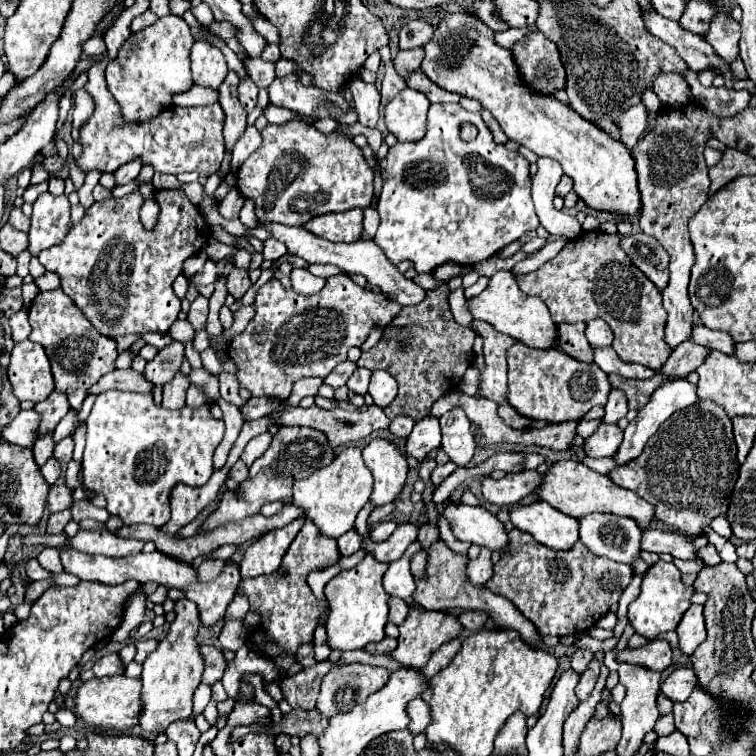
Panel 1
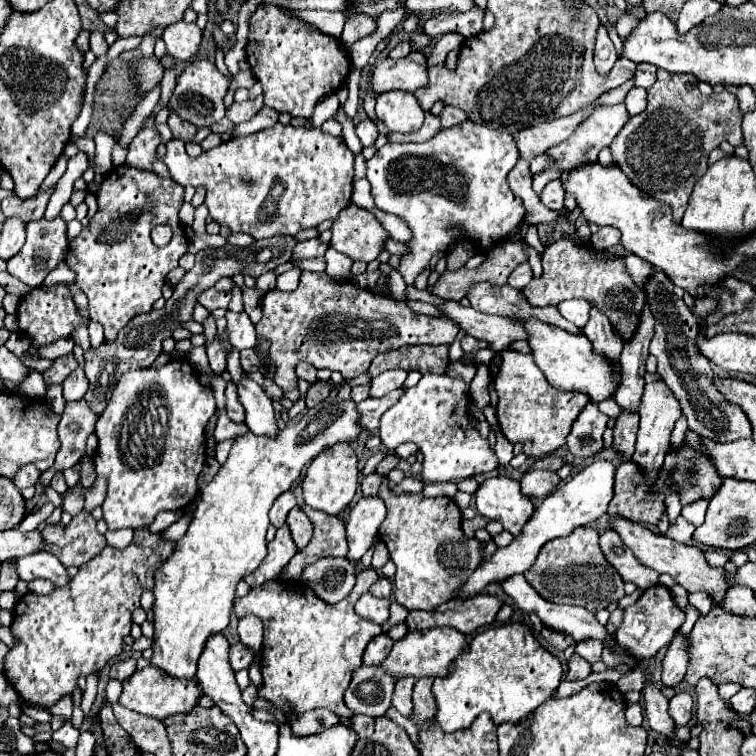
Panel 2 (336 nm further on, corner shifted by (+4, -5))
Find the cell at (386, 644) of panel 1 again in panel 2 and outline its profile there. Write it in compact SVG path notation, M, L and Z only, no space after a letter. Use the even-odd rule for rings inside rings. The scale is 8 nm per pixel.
M384 633L374 637L364 651L364 665L380 665L388 657L392 645L394 645L394 641Z

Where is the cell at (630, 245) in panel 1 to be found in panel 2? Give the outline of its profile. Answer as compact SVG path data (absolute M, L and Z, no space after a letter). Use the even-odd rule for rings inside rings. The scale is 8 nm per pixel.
M654 269L654 277L648 277L644 283L644 291L648 297L648 307L652 309L652 315L656 319L654 337L650 343L650 353L658 359L658 375L666 381L666 385L672 389L676 399L682 405L682 413L688 417L688 427L694 433L700 433L700 437L706 437L710 441L738 441L752 435L750 421L746 413L732 405L730 401L724 401L724 395L714 387L712 383L712 367L710 361L696 349L696 337L698 337L698 323L692 317L686 303L674 293L674 285L670 277Z

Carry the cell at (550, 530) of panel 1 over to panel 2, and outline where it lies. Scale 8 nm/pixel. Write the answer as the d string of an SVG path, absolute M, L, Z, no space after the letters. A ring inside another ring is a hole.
M490 477L476 491L476 509L482 517L502 523L512 535L520 535L536 507L526 495L522 495L518 481Z

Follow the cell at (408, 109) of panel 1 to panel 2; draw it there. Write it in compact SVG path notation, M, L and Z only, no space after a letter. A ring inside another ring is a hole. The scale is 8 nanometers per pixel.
M388 91L376 97L376 115L390 129L398 133L412 133L422 127L424 111L416 97L408 91Z

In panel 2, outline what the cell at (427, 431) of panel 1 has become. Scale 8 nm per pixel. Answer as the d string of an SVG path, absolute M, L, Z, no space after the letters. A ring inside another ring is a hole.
M386 455L382 461L380 461L380 465L376 467L376 471L378 473L388 473L388 471L392 471L394 467L398 467L400 465L400 457L396 457L396 455Z

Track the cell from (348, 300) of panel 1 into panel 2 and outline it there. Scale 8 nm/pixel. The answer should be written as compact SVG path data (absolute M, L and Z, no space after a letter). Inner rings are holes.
M302 271L300 285L292 293L284 293L280 289L272 289L266 293L262 299L262 319L256 323L256 353L260 353L262 341L266 341L270 347L266 351L266 357L270 363L276 367L274 371L274 383L282 387L284 391L292 391L298 385L298 375L296 375L296 365L300 361L306 361L314 365L316 369L330 369L330 371L340 371L344 379L358 377L368 371L370 361L378 353L394 351L404 345L448 345L456 339L460 327L444 317L430 317L430 315L420 315L414 313L404 301L396 301L392 297L382 297L374 295L370 291L358 289L350 281L334 281L326 273L310 273Z

